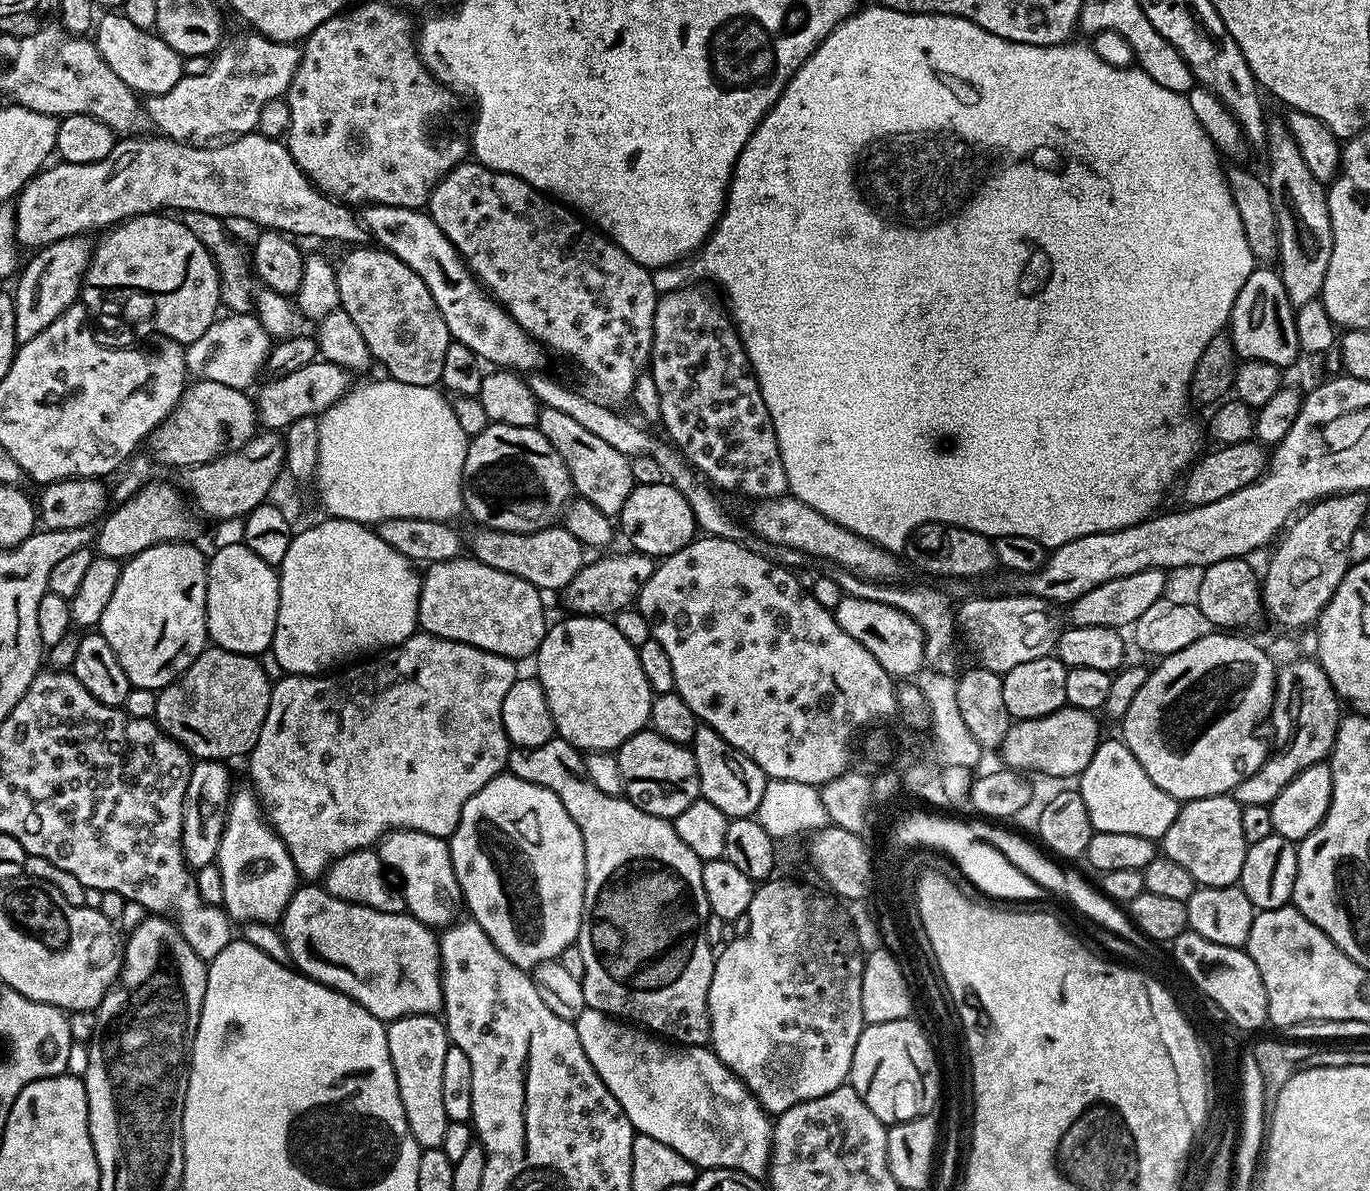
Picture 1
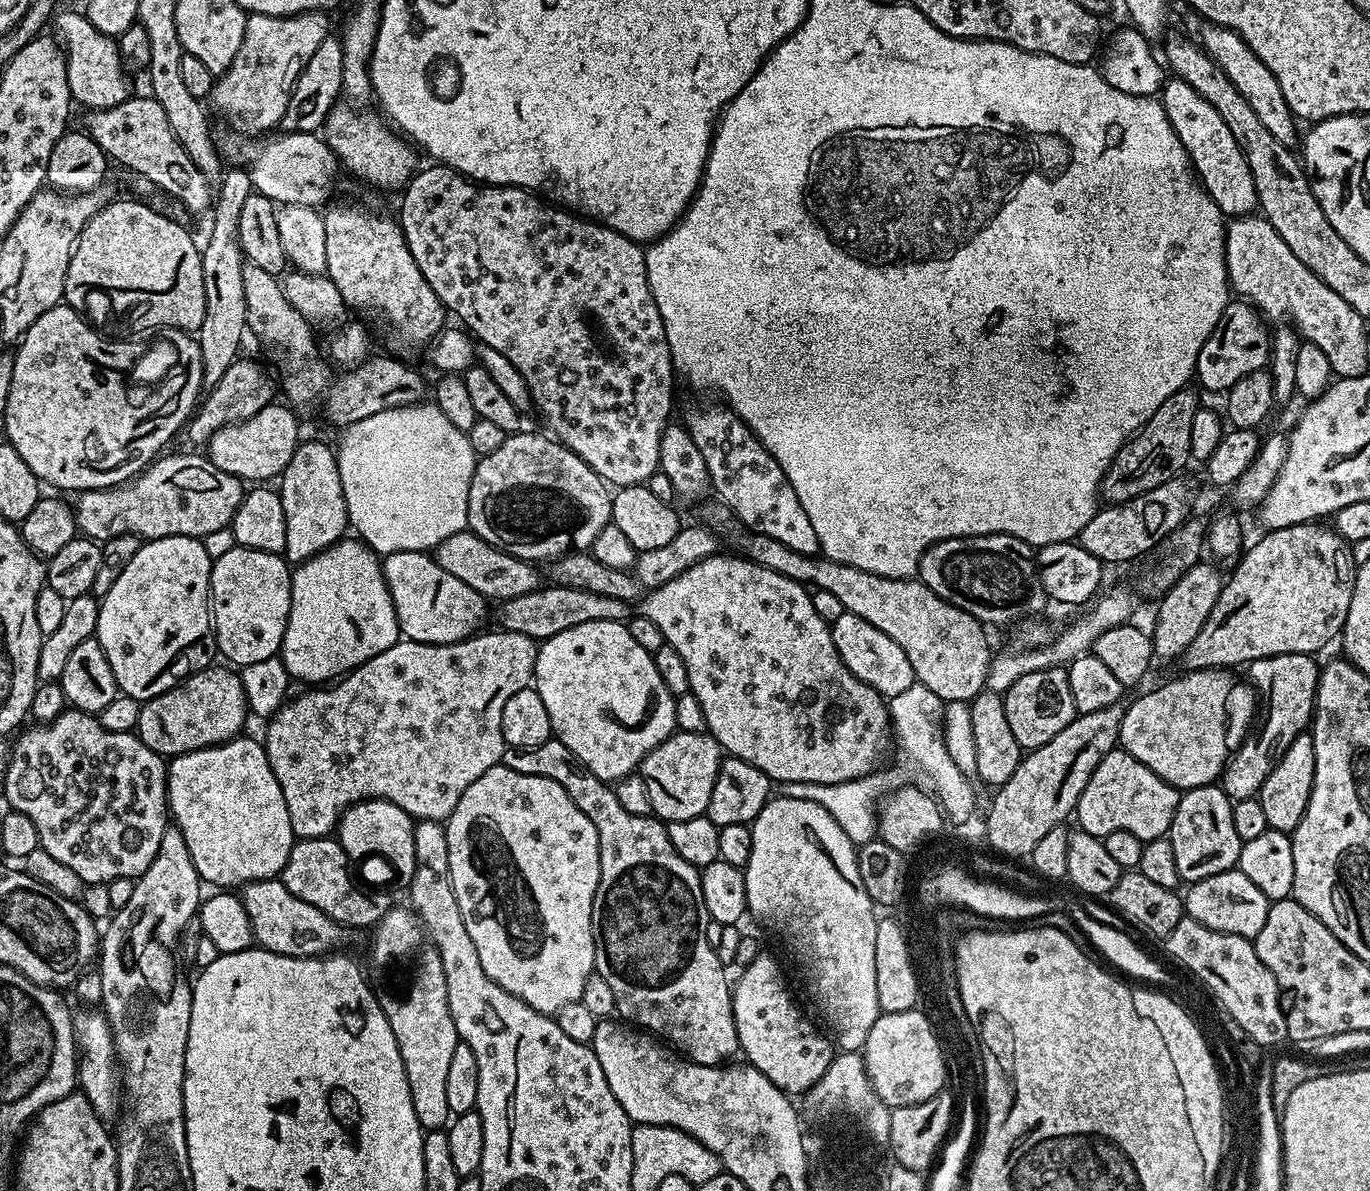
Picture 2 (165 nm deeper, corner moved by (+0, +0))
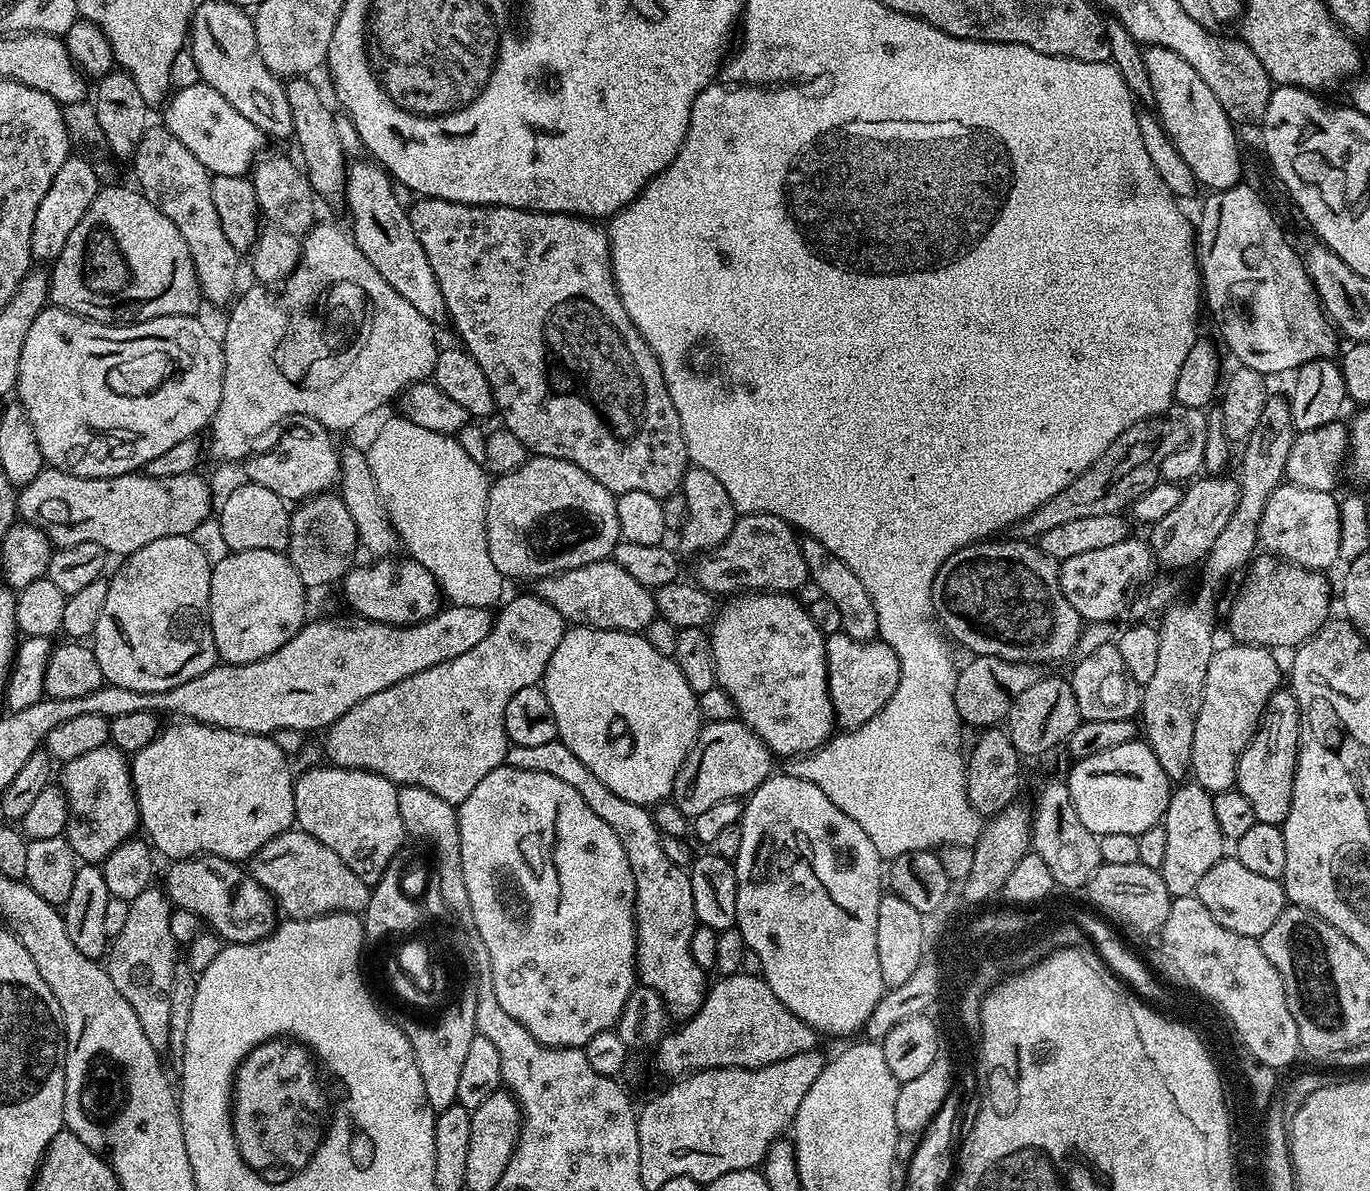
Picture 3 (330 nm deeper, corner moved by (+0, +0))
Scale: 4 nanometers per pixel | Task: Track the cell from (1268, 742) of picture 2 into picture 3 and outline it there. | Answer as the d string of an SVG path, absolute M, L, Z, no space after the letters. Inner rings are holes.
M1229 643L1225 648L1217 647L1210 658L1210 666L1206 669L1202 710L1198 710L1198 718L1194 726L1194 742L1192 743L1191 775L1194 777L1195 783L1202 785L1207 792L1213 794L1225 792L1227 788L1235 788L1238 762L1242 758L1246 746L1256 735L1256 728L1264 717L1264 711L1270 698L1282 688L1280 664L1276 661L1277 653L1273 649L1252 644Z

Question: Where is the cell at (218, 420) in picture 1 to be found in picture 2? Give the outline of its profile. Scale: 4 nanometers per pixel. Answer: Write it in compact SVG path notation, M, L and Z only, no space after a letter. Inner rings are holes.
M273 402L261 412L246 418L241 424L231 424L219 428L208 439L206 455L218 470L226 470L226 474L234 474L245 482L272 482L286 470L287 463L301 444L300 424L296 416L287 408L287 403Z

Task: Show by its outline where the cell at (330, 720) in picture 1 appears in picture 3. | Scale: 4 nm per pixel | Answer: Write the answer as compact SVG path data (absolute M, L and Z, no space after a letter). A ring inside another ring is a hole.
M534 594L516 596L494 616L490 634L478 642L466 654L450 658L450 662L438 662L430 670L422 670L402 682L394 682L378 694L370 694L358 706L346 710L327 729L328 756L337 768L365 768L367 772L382 774L382 778L397 786L413 784L446 798L446 802L459 806L490 774L490 770L505 763L510 741L504 729L506 702L518 694L518 690L535 688L544 679L544 671L554 655L558 642L562 642L566 621L554 606L542 602Z

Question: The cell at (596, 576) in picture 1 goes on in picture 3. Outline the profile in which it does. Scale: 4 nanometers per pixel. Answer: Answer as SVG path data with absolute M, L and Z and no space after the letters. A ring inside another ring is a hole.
M750 512L741 515L737 519L734 530L711 552L703 553L696 564L695 583L699 584L706 592L719 594L747 594L750 592L787 592L789 594L799 593L803 584L809 583L808 567L806 558L802 558L801 537L797 529L782 519L769 512Z

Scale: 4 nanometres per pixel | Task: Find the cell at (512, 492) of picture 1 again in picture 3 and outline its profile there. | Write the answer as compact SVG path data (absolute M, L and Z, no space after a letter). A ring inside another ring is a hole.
M532 456L525 464L518 466L518 470L497 475L491 481L486 502L486 546L490 550L490 562L494 562L494 566L506 578L512 579L513 576L516 580L530 579L529 581L531 581L533 578L555 576L557 572L574 570L578 566L586 566L590 562L607 560L621 539L616 496L610 490L606 490L606 486L602 486L602 482L594 482L594 478L590 478L590 474L586 474L586 470L578 470L578 466L574 466L574 462L566 462L562 458Z

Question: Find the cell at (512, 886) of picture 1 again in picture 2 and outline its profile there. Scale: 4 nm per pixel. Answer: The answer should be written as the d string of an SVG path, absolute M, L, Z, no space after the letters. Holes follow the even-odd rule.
M503 762L496 764L482 778L470 782L458 798L458 806L448 816L444 824L446 830L446 850L450 850L450 882L454 886L454 898L458 898L458 910L462 913L462 922L466 922L466 934L470 934L474 942L474 950L478 950L478 962L482 962L482 970L502 990L514 994L526 1006L545 1014L554 1014L575 1000L581 1001L587 980L596 970L596 943L592 929L592 907L594 894L600 881L600 847L598 846L598 830L594 830L594 822L570 799L570 794L558 786L550 778L542 778L534 774L518 774L518 770L510 770Z

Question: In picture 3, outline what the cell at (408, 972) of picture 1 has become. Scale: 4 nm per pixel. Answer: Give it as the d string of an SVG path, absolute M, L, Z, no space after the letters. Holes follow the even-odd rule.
M187 856L184 860L173 860L167 866L162 887L169 901L176 908L196 915L221 941L253 944L266 938L276 927L276 901L237 861L217 856Z

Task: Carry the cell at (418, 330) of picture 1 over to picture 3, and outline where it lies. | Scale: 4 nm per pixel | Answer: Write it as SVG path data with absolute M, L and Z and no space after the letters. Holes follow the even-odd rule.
M292 78L285 83L286 98L290 102L290 118L292 119L292 136L300 147L300 156L304 159L302 171L307 176L313 193L320 196L339 197L344 191L344 174L346 171L346 155L338 140L335 129L335 115L328 109L320 92L308 78Z

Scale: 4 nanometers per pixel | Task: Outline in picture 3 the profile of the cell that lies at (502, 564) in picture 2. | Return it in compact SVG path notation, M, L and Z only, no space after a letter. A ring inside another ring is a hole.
M611 558L557 572L555 576L539 577L535 584L534 595L554 606L554 610L558 610L564 621L572 626L643 633L658 616L655 595L642 586L642 582L630 578L630 574Z

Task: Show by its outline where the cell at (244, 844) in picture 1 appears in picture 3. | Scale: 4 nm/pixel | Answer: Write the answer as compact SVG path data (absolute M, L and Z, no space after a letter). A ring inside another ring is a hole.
M176 722L173 728L157 731L156 740L150 742L142 750L131 753L130 767L132 769L132 789L136 795L136 805L140 815L140 828L149 844L157 853L168 856L169 861L184 860L187 856L217 856L237 862L247 862L256 855L270 838L289 831L296 823L296 811L294 810L294 771L288 765L290 756L284 753L275 744L273 737L268 734L255 732L235 732L229 728L215 728L213 724L198 724L195 722Z

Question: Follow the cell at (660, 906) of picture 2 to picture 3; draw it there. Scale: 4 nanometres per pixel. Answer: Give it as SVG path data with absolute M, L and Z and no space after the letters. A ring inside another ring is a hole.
M558 738L539 746L518 746L512 744L506 757L509 768L534 770L542 774L554 774L562 782L574 786L582 794L582 802L618 834L626 858L630 858L630 870L634 874L636 887L636 975L639 983L653 988L664 1000L667 1011L674 1017L687 1018L700 1009L704 1000L706 983L705 969L698 966L694 954L690 954L690 938L694 938L697 926L694 910L694 894L690 890L690 878L685 869L674 866L662 850L664 836L655 824L653 813L643 804L626 802L618 798L610 786L598 782L590 770Z

